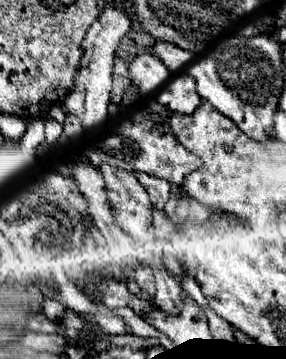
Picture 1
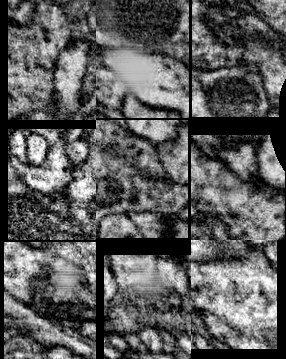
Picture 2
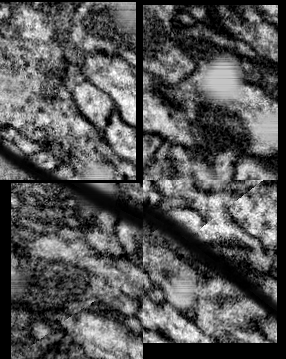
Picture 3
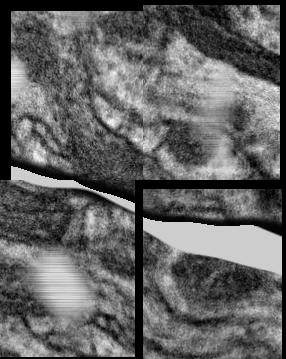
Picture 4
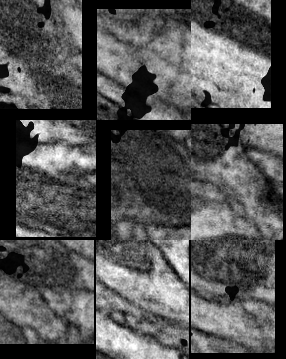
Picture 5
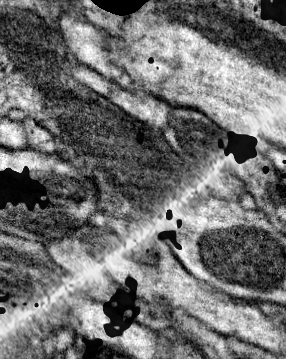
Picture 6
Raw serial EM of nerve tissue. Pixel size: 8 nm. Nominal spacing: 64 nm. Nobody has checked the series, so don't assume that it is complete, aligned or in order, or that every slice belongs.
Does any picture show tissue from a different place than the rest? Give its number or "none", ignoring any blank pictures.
none

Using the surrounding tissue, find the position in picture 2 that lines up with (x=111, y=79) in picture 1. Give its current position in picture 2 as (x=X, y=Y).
(x=81, y=93)

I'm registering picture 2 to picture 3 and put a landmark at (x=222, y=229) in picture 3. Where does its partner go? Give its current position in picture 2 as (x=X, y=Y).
(x=227, y=239)

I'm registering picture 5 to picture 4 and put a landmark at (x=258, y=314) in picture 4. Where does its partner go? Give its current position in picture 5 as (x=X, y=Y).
(x=257, y=311)

